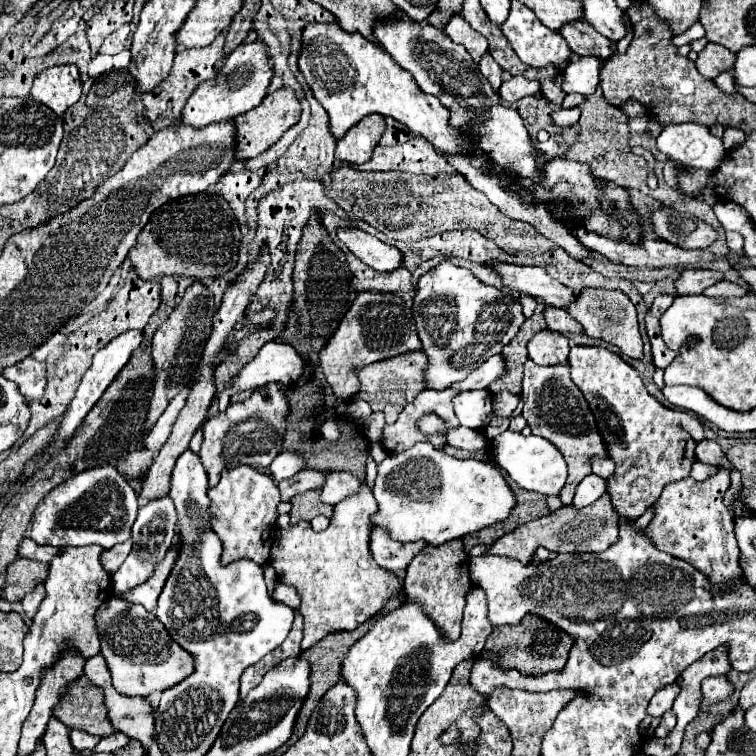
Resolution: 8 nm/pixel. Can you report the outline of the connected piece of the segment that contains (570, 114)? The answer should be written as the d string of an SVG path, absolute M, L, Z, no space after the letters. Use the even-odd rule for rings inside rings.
M559 107L559 109L553 111L553 121L557 125L571 125L571 123L575 123L579 119L579 115L581 115L581 109L579 107L573 107L573 109Z

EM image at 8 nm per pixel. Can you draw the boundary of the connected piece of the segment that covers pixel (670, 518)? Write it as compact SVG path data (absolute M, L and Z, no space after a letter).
M715 465L717 473L705 481L695 481L693 477L669 483L657 499L657 513L647 525L645 533L661 547L661 551L679 557L699 569L715 587L731 591L731 585L743 581L743 571L739 567L739 547L733 535L733 517L723 507L723 493L729 487L729 469Z

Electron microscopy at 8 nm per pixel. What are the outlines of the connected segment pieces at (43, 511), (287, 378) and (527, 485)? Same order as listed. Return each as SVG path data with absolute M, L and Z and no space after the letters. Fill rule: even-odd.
M113 465L107 467L93 467L91 471L81 471L79 475L73 475L71 479L63 481L61 485L53 487L37 505L29 537L41 545L55 545L55 547L75 547L75 545L91 545L97 543L103 549L111 549L117 543L123 543L131 537L131 525L137 519L137 493L133 487L115 471Z
M269 341L261 347L257 357L243 367L243 371L231 381L231 385L219 393L217 407L219 411L225 411L229 397L245 389L263 387L273 381L291 385L301 377L303 367L305 361L301 359L301 355L297 355L297 351L293 351L293 347L289 347L287 343Z
M507 429L493 439L491 453L495 463L501 465L511 475L511 479L523 489L537 491L543 495L557 495L567 481L567 463L561 451L543 437L535 437L535 435L523 437L521 433Z

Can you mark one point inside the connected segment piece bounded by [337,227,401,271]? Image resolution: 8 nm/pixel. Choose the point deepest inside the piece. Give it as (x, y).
(379, 255)

